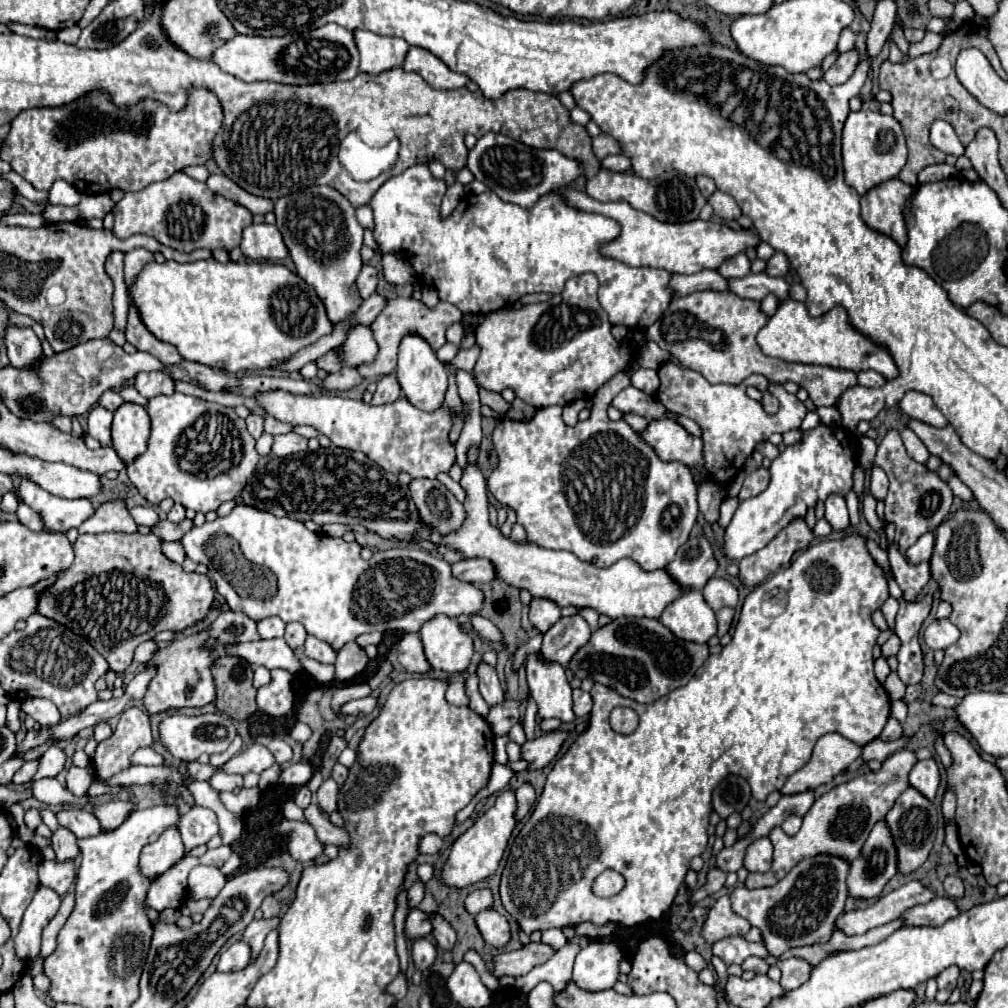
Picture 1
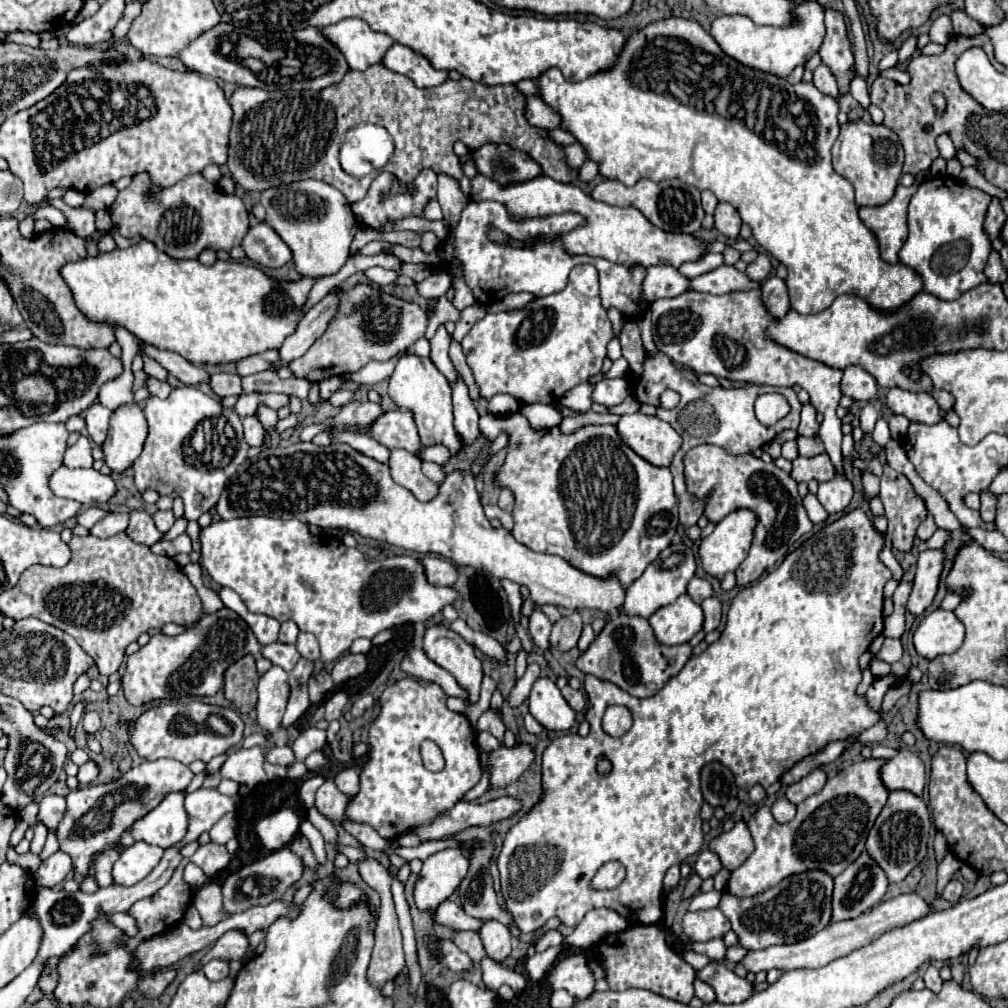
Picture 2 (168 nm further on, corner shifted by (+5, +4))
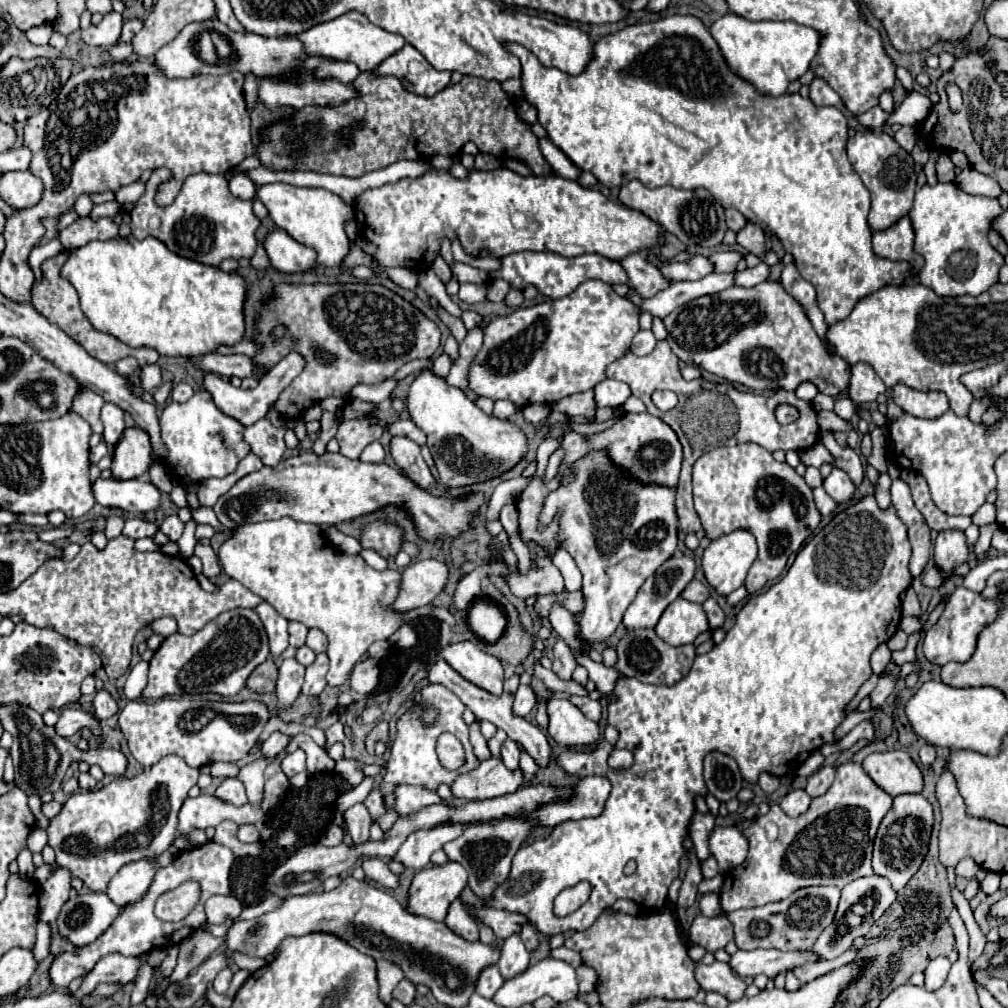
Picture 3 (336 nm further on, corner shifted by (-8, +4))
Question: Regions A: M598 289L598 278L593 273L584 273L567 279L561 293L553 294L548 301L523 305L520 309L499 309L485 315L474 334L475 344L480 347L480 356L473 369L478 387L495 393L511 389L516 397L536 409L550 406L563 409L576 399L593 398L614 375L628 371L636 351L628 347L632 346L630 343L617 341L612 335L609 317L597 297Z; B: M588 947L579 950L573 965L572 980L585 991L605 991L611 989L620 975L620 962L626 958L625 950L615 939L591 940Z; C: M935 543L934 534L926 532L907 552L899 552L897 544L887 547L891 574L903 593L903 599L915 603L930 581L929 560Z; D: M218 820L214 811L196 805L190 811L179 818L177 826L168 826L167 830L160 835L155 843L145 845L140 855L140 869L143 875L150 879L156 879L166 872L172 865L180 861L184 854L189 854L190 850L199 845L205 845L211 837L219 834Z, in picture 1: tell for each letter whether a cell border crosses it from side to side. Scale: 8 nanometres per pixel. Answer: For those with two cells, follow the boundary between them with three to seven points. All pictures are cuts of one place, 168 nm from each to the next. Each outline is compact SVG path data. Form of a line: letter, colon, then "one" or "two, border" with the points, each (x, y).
A: one
B: one
C: two, border (904, 553), (903, 555), (913, 564), (923, 561), (928, 562)
D: two, border (178, 825), (181, 839), (185, 853)

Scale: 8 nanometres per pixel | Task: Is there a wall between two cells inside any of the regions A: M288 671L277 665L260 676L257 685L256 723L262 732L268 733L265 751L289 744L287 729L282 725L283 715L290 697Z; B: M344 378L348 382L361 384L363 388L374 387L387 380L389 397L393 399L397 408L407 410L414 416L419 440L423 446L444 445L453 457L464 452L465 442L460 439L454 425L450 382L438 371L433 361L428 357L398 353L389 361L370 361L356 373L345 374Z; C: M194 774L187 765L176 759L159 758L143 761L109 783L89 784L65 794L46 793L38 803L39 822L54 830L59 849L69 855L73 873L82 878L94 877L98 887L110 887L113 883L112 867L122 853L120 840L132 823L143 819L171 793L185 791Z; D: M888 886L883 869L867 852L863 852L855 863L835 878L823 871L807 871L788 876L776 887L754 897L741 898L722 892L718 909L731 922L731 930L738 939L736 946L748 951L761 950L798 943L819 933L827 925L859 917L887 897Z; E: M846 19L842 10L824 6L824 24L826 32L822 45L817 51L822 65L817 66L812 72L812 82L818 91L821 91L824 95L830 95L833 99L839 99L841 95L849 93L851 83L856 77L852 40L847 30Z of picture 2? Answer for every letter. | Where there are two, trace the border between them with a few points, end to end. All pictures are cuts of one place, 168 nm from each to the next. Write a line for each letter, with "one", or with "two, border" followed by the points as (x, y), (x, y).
A: one
B: two, border (403, 353), (395, 363), (388, 380)
C: two, border (65, 794), (65, 812), (57, 826), (53, 829)
D: two, border (834, 878), (831, 901), (829, 924)
E: two, border (822, 65), (824, 64), (834, 77), (840, 95)

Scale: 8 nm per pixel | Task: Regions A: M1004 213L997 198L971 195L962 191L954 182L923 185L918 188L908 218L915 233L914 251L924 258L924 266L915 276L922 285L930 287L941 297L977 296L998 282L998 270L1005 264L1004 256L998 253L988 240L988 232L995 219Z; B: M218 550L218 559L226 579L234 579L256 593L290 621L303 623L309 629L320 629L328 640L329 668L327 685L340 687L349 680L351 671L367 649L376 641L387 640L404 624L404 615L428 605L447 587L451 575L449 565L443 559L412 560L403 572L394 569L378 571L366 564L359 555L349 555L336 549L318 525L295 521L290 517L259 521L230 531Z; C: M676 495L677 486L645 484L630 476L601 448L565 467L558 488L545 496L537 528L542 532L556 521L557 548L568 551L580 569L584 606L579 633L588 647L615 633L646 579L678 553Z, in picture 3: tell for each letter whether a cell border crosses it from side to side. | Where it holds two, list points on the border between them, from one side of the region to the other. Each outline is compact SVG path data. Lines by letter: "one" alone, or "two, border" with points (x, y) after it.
A: one
B: two, border (402, 572), (400, 590), (392, 604), (398, 610), (405, 612)
C: one

